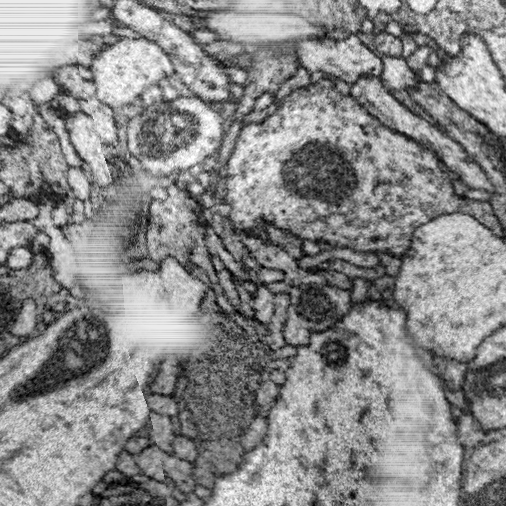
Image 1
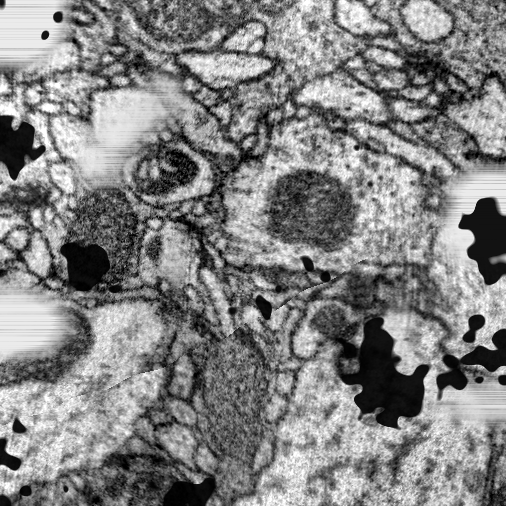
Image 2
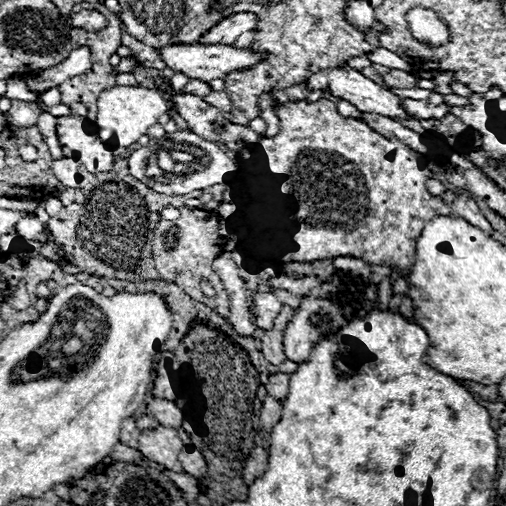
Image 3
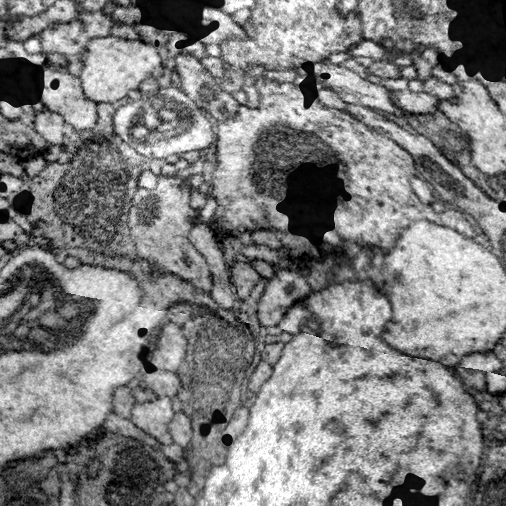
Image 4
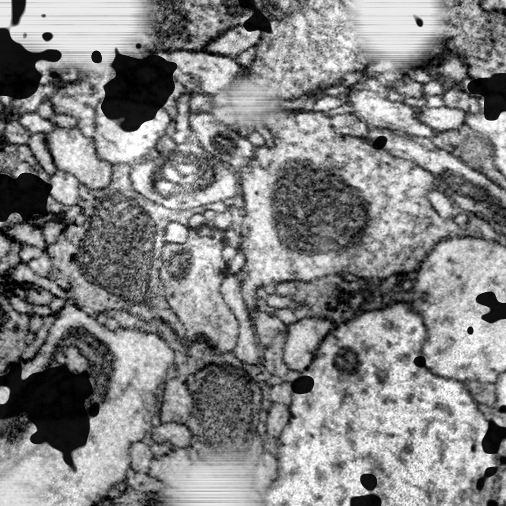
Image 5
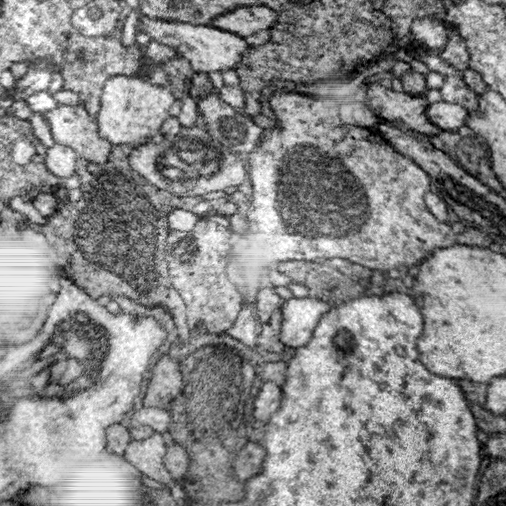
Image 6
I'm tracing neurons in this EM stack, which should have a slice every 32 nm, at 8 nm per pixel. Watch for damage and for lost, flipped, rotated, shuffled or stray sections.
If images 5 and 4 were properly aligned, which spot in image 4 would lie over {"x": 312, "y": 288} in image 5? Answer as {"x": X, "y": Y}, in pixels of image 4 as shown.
{"x": 289, "y": 240}

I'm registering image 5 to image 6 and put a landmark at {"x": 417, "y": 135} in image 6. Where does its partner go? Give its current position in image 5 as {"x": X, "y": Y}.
{"x": 419, "y": 139}

